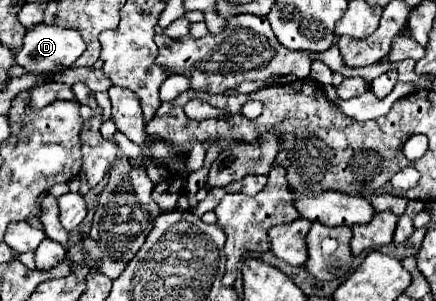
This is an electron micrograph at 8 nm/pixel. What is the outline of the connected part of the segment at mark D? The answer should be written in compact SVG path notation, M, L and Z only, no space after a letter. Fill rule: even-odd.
M38 24L28 30L16 54L16 64L28 72L60 72L84 52L86 44L72 28Z

